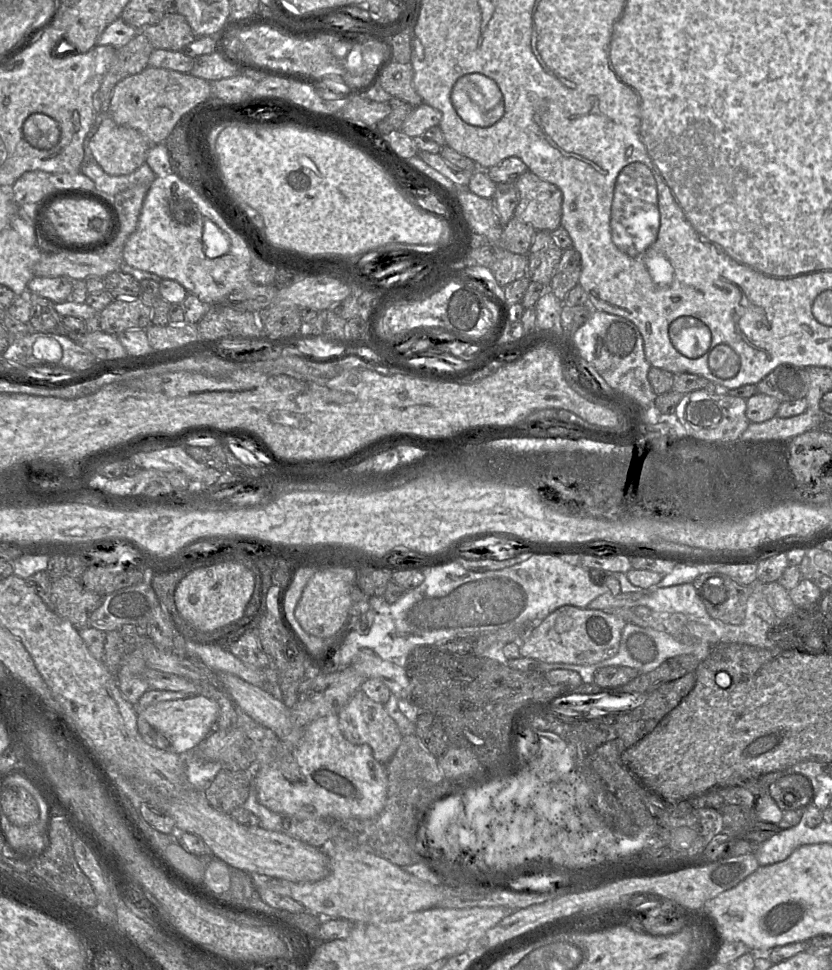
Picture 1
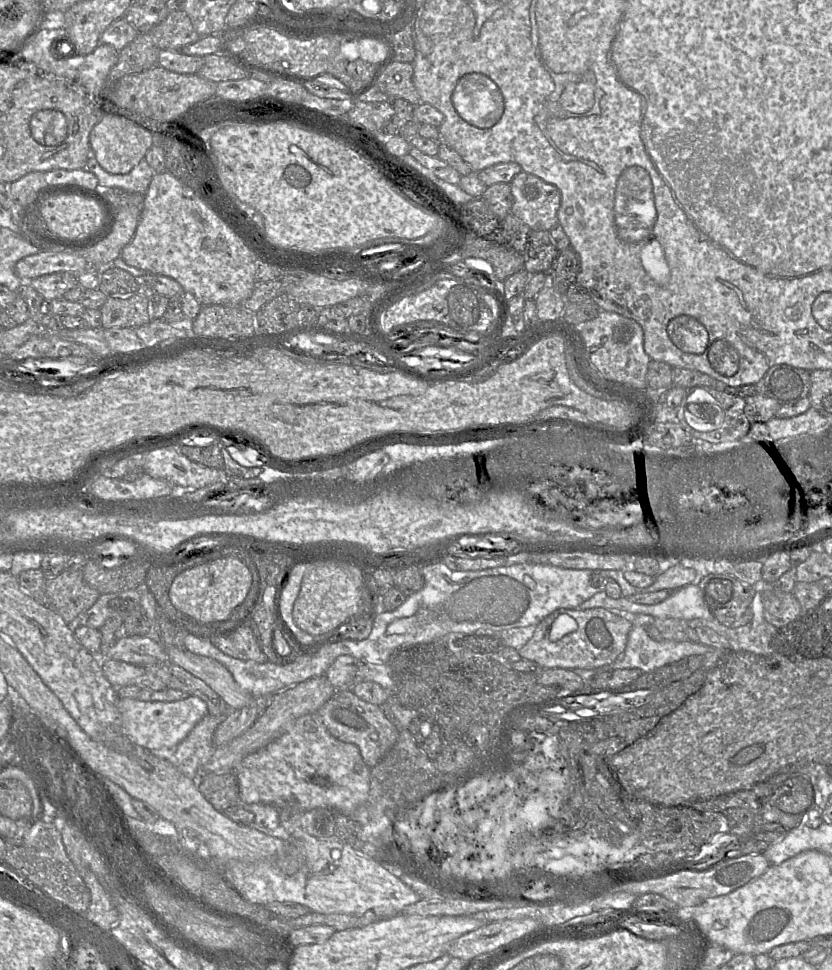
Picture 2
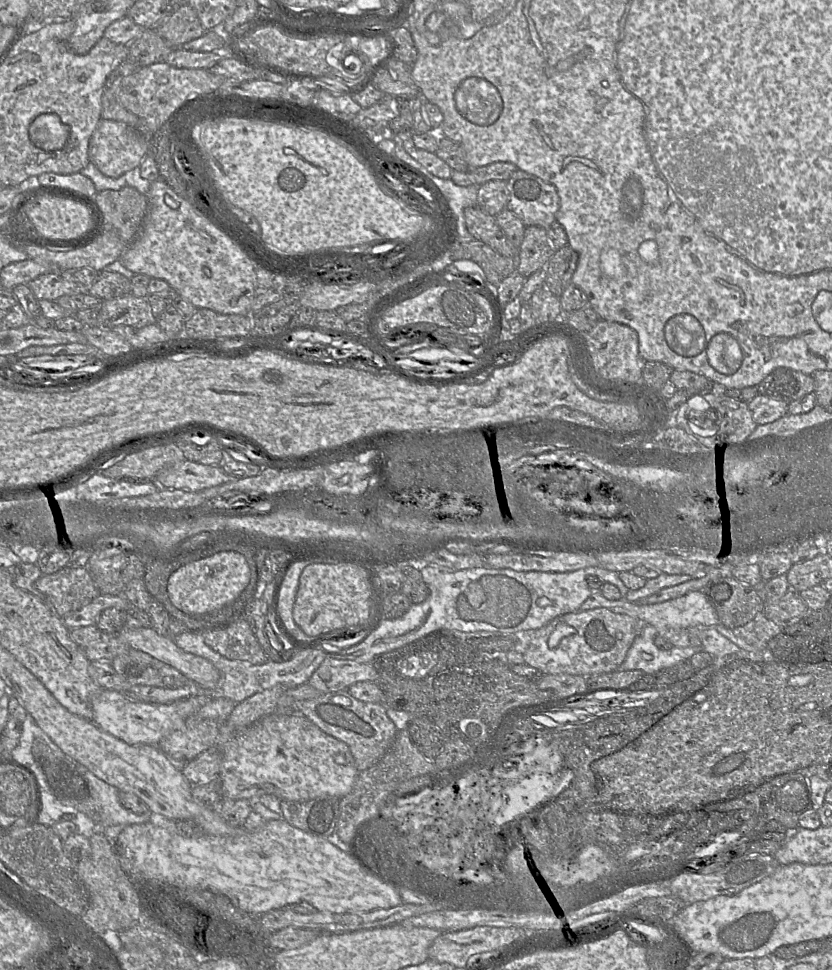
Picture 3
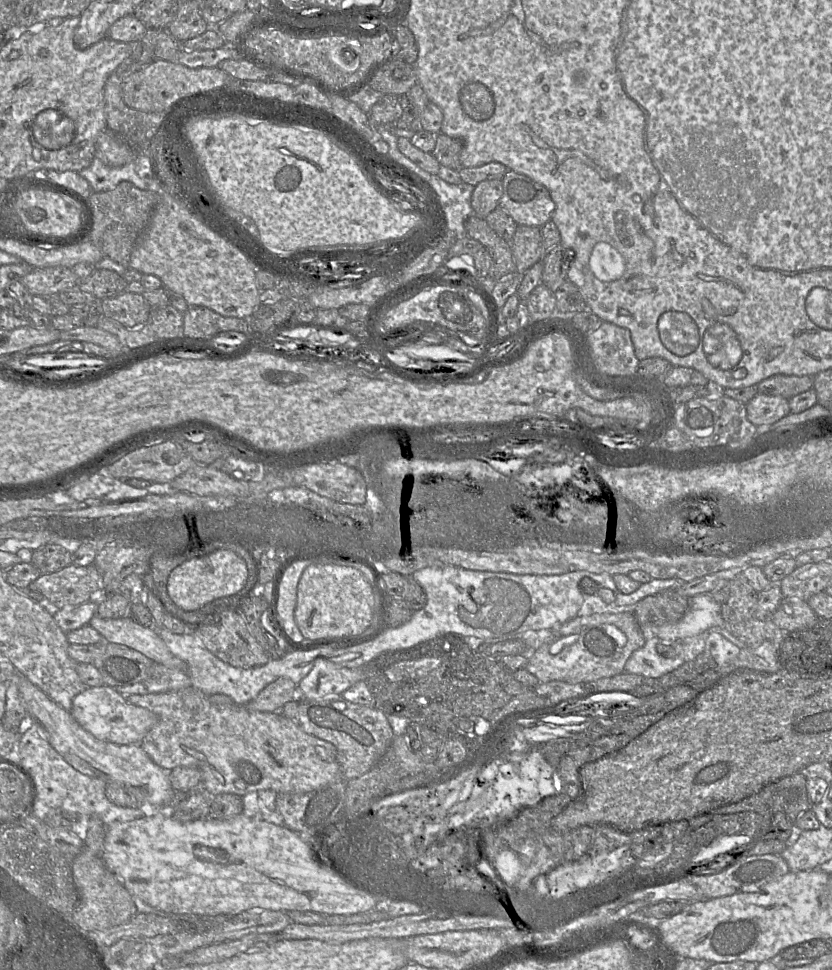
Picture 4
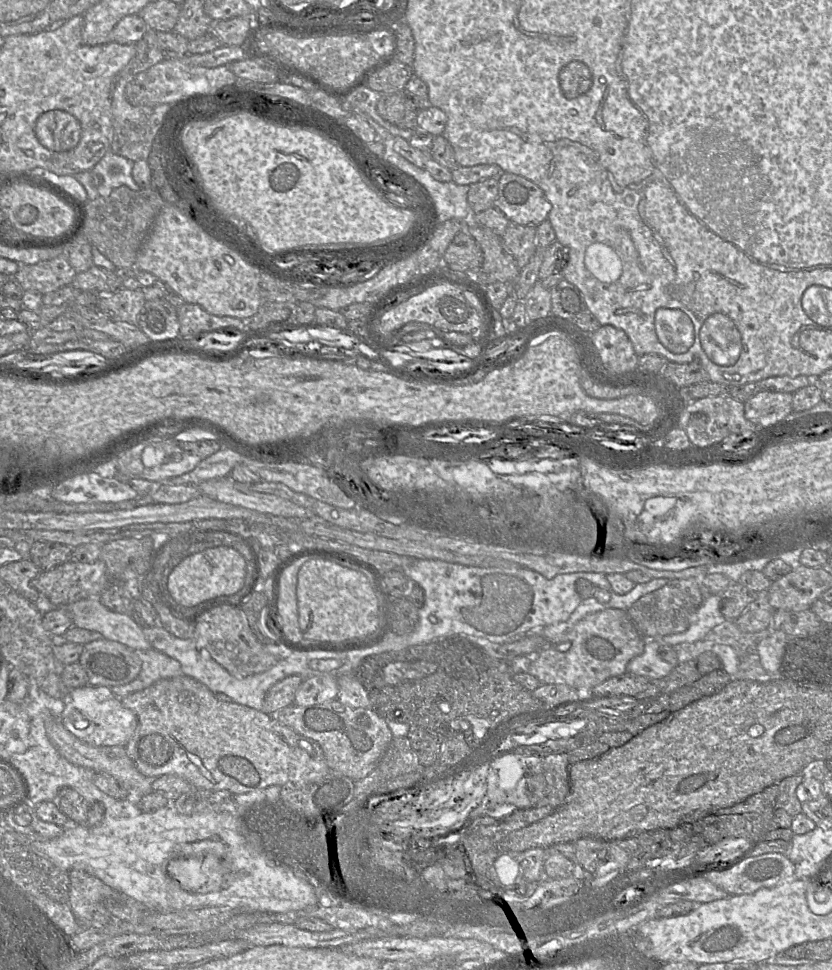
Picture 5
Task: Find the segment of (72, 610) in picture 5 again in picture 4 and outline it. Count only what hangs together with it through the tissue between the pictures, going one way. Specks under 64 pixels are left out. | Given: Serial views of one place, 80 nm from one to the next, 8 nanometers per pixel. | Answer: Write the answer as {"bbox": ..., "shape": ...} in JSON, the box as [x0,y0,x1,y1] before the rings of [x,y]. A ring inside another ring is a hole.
{"bbox":[89,614,187,673],"shape":[[[97,614],[90,620],[89,625],[109,643],[125,645],[168,669],[187,673],[186,663],[171,653],[154,627],[142,626],[128,617],[103,619]]]}

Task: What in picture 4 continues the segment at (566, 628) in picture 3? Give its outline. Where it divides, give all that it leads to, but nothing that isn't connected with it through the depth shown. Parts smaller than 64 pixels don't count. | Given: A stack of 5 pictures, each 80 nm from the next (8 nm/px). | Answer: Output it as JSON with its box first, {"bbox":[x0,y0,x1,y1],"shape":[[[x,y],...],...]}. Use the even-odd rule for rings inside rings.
{"bbox":[525,611,646,683],"shape":[[[624,611],[624,612],[619,612],[619,613],[610,613],[610,612],[594,613],[592,615],[582,616],[582,617],[576,616],[570,621],[567,621],[561,624],[557,628],[546,628],[546,629],[553,630],[553,634],[551,635],[549,640],[544,642],[539,648],[537,648],[531,654],[531,656],[529,657],[525,665],[526,670],[530,672],[531,674],[533,674],[534,676],[536,676],[540,683],[547,683],[547,682],[554,681],[554,680],[563,681],[567,683],[585,683],[585,682],[590,682],[590,681],[597,680],[603,677],[611,677],[611,676],[620,674],[622,672],[625,672],[624,671],[625,663],[629,659],[629,657],[632,655],[632,653],[636,651],[637,649],[641,648],[646,642],[646,632],[640,626],[640,624],[638,623],[632,611]]]}

